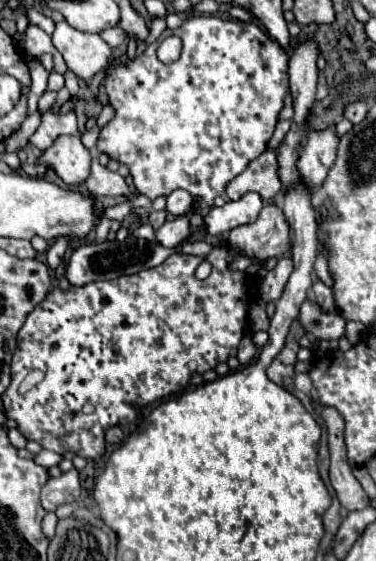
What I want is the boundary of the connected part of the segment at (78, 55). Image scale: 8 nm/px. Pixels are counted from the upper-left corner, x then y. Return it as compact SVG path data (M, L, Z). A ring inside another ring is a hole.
M67 22L55 26L53 46L61 52L69 70L83 80L89 80L103 70L113 54L111 46L99 34L81 32Z

